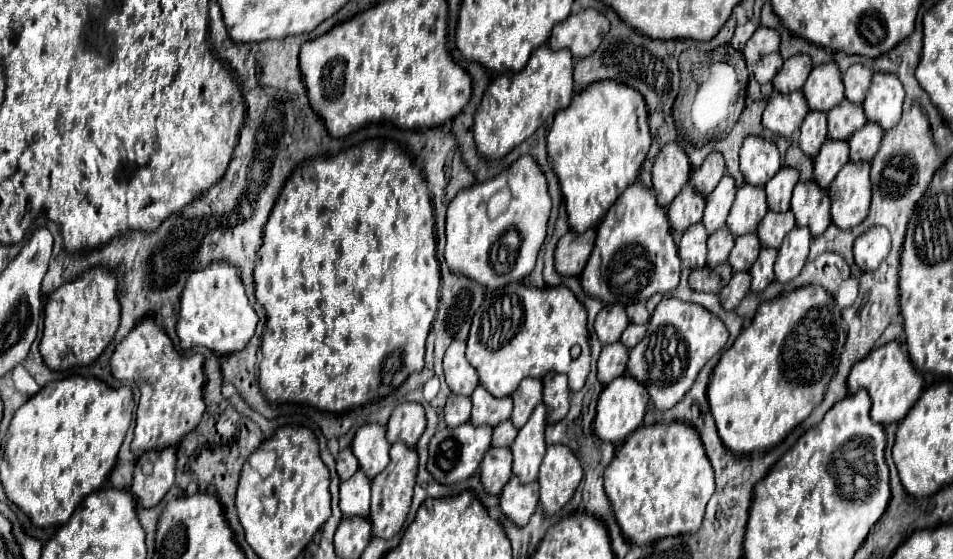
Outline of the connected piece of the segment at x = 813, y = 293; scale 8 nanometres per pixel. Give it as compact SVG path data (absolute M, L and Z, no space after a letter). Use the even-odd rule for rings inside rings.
M802 286L760 304L752 324L722 354L708 382L708 404L724 446L744 456L782 442L822 402L844 342L840 308L822 286Z

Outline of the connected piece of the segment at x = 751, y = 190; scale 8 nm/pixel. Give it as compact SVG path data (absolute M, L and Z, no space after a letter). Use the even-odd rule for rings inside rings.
M744 184L736 192L736 200L728 216L728 228L734 236L756 232L766 212L768 212L768 204L766 204L764 188Z

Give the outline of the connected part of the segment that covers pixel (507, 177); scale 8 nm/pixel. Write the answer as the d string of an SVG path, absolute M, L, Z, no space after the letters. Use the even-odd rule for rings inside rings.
M532 156L518 158L498 176L474 184L466 190L460 190L454 196L454 202L450 202L446 216L446 252L444 252L446 264L450 266L450 270L466 274L468 278L476 280L488 290L496 290L510 282L524 280L534 270L540 246L546 238L550 208L552 208L552 198L548 194L548 182L542 168Z

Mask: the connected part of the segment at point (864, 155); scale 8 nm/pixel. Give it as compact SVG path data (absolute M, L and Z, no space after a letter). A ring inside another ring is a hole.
M868 122L864 128L854 132L852 138L848 140L850 160L854 160L854 162L858 162L858 160L872 162L874 154L878 152L878 146L882 142L882 136L884 136L884 130L874 122Z

